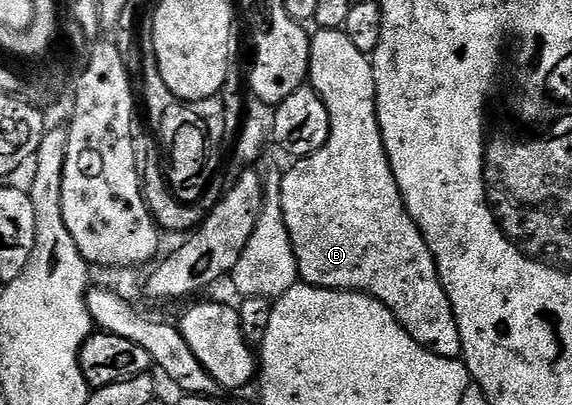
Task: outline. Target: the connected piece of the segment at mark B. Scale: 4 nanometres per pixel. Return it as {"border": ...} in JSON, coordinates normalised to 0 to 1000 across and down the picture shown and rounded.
{"border":[[[552,72],[544,84],[544,94],[538,200],[542,202],[542,217],[563,244],[563,254],[570,254],[570,274],[577,284],[577,333],[573,336],[573,351],[556,375],[544,378],[540,388],[523,390],[512,405],[517,410],[495,430],[493,521],[498,526],[498,556],[505,573],[507,600],[512,605],[514,630],[519,635],[523,691],[533,704],[547,704],[558,714],[605,714],[643,723],[654,738],[666,743],[696,788],[699,805],[738,857],[745,857],[753,872],[762,872],[769,881],[802,884],[806,879],[808,837],[804,835],[790,751],[769,696],[762,652],[752,630],[752,610],[745,610],[738,570],[724,551],[717,521],[706,506],[706,484],[699,479],[699,464],[689,442],[678,385],[671,370],[664,306],[657,291],[657,207],[654,205],[654,175],[645,133],[626,126],[626,116],[619,116],[619,106],[612,106],[612,96],[601,84],[600,72]]]}

